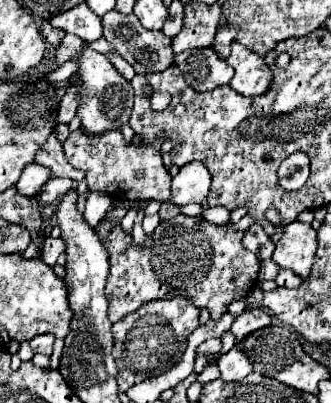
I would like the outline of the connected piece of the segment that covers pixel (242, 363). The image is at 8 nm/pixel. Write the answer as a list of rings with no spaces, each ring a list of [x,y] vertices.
[[[233,347],[229,353],[221,355],[217,365],[219,365],[219,371],[221,371],[221,379],[229,381],[229,383],[241,381],[243,377],[247,377],[253,371],[247,355],[241,353],[237,347]]]

